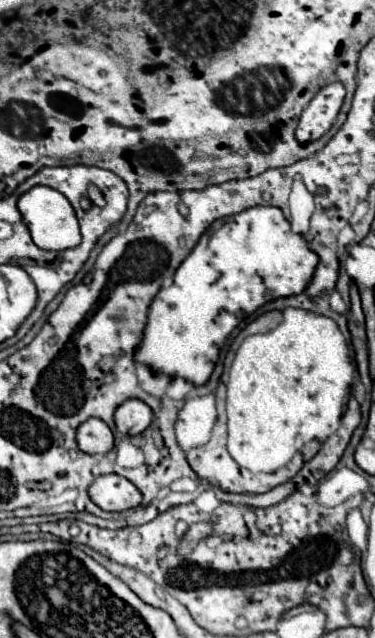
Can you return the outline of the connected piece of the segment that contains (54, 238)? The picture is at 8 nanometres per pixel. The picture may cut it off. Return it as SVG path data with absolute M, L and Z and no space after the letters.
M33 187L31 191L23 193L17 201L17 207L23 215L25 225L31 231L31 237L35 243L39 243L43 247L43 243L51 249L51 251L63 251L69 247L77 247L81 241L81 233L79 233L79 223L75 217L75 211L71 207L71 203L67 201L65 195L61 195L59 191L51 189L51 187Z

